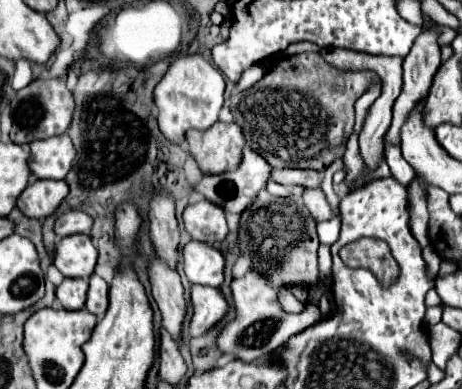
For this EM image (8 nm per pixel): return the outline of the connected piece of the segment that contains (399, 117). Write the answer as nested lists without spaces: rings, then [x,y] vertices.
[[[429,21],[429,23],[423,23],[421,27],[421,37],[417,37],[417,41],[413,43],[413,49],[411,53],[405,57],[405,63],[403,63],[403,89],[401,89],[401,95],[397,97],[395,105],[392,109],[392,121],[387,135],[385,135],[385,141],[391,141],[395,145],[399,145],[399,129],[403,125],[403,121],[407,119],[407,115],[411,113],[411,109],[417,105],[417,101],[421,97],[427,97],[429,93],[429,87],[433,83],[433,77],[441,65],[441,51],[439,51],[439,43],[437,43],[437,23],[435,21]]]

